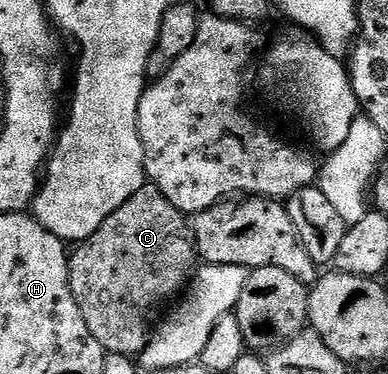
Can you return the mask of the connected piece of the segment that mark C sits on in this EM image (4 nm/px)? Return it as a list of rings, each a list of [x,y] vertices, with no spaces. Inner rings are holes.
[[[147,182],[75,248],[78,249],[69,253],[70,289],[76,306],[80,306],[80,314],[84,314],[84,322],[88,322],[88,330],[92,330],[92,338],[96,338],[108,354],[141,357],[152,335],[150,319],[154,311],[165,300],[173,301],[187,287],[196,268],[194,229],[187,213],[176,210],[157,186]]]

